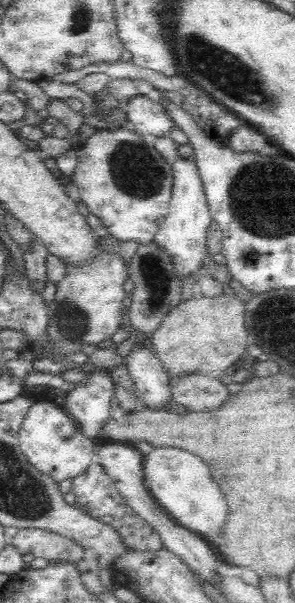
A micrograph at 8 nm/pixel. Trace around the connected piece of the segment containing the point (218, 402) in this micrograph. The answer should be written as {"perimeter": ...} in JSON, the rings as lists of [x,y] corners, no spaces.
{"perimeter":[[[195,373],[182,377],[171,377],[169,389],[172,401],[179,406],[185,406],[190,413],[212,411],[218,409],[229,397],[227,386],[216,376]]]}

